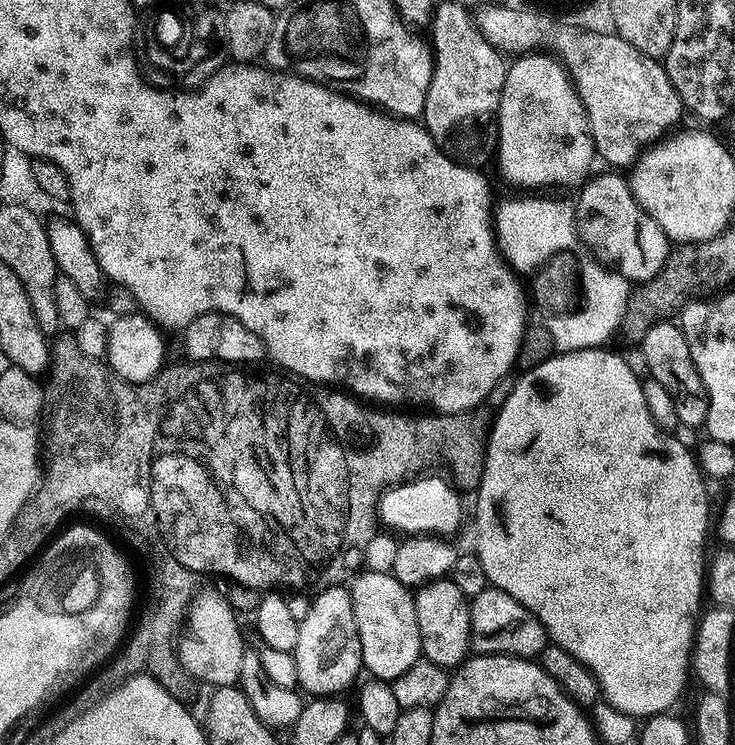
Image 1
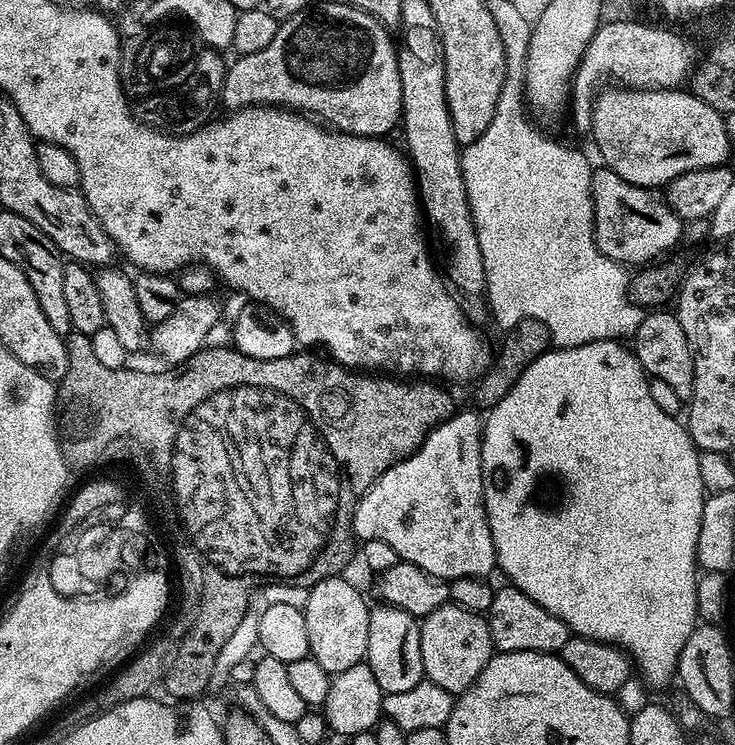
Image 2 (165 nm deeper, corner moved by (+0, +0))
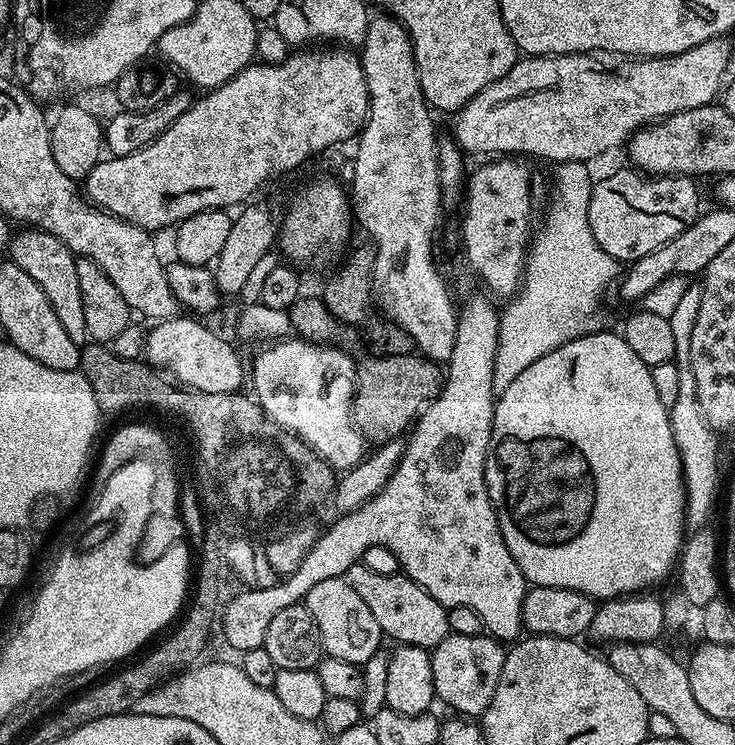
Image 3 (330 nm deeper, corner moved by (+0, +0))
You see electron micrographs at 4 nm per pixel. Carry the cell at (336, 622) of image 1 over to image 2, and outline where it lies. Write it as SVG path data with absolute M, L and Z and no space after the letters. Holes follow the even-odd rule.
M343 575L331 576L309 588L309 602L303 608L310 634L310 654L327 672L350 670L368 654L370 604Z

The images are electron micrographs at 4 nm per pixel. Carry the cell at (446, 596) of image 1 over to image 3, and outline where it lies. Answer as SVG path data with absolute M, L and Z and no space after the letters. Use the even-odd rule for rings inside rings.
M450 634L437 648L431 649L434 690L439 703L449 704L453 713L464 718L480 718L498 690L506 648L501 641L487 634Z

